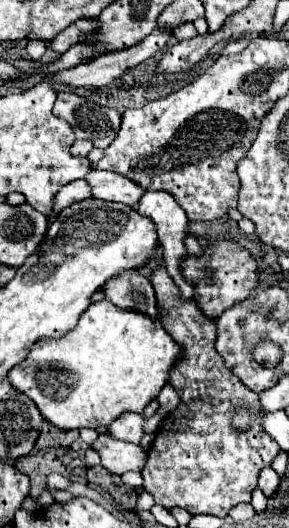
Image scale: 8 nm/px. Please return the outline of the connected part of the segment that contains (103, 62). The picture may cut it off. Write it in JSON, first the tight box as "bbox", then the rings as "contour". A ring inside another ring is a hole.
{"bbox":[57,28,171,88],"contour":[[[159,28],[153,30],[143,42],[137,46],[131,46],[121,52],[101,54],[93,58],[87,64],[79,64],[75,68],[63,70],[57,74],[57,84],[69,84],[69,86],[83,86],[83,88],[101,88],[111,84],[115,78],[119,78],[125,70],[141,64],[161,48],[165,48],[167,40],[171,38],[169,32],[163,32]]]}

